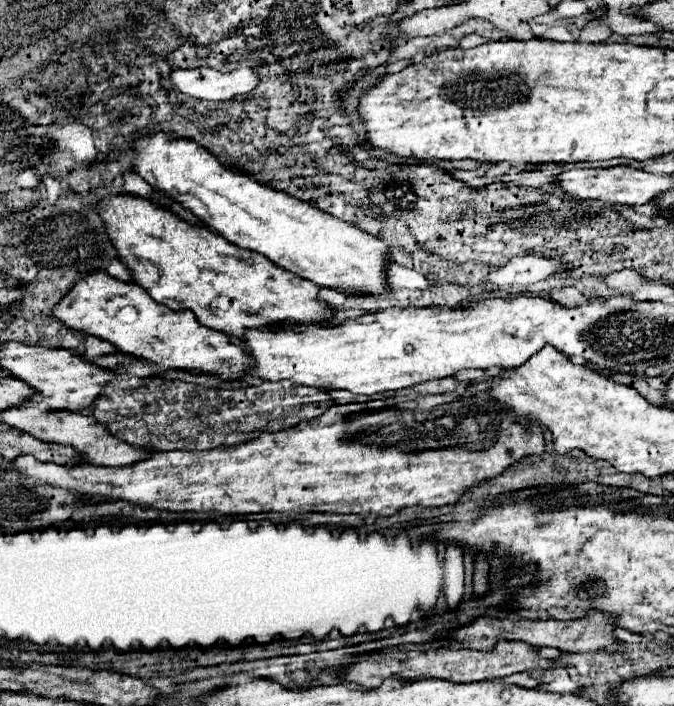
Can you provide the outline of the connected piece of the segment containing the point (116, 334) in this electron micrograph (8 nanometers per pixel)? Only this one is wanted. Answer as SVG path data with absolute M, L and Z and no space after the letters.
M102 270L78 278L70 292L54 306L52 316L72 330L108 340L120 352L150 360L164 368L208 372L222 380L240 380L244 370L252 364L244 348L232 344L226 334L202 326L192 310L174 312L152 300L142 286L134 282L120 282Z

